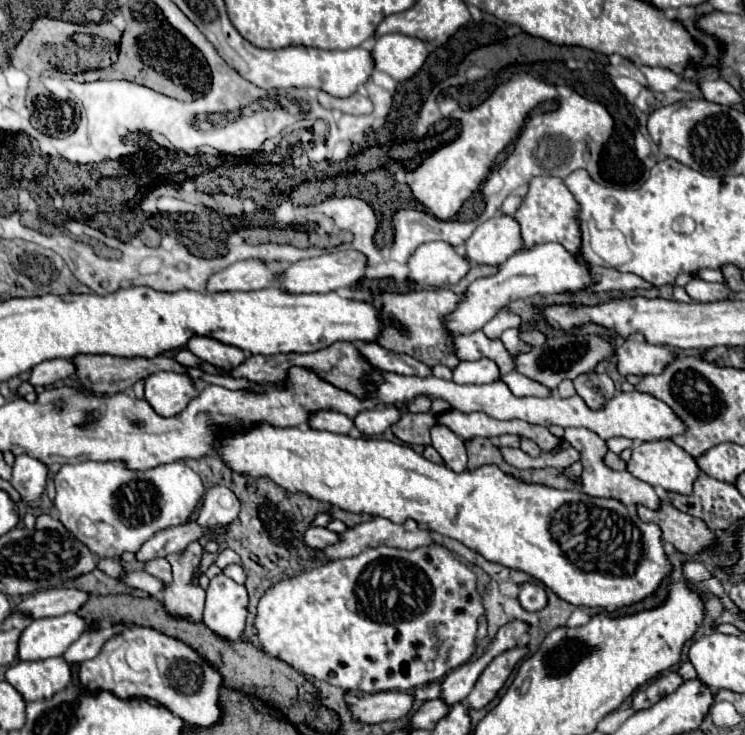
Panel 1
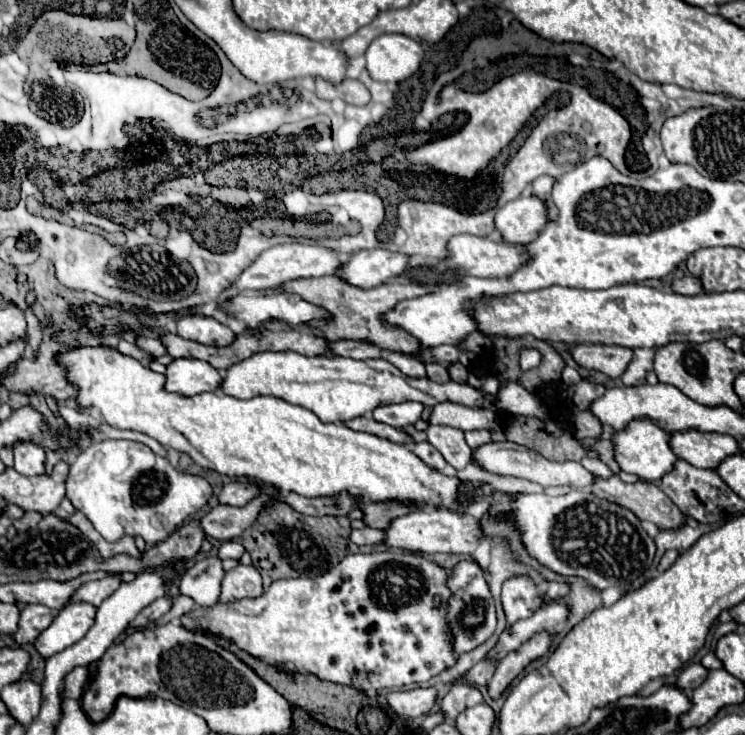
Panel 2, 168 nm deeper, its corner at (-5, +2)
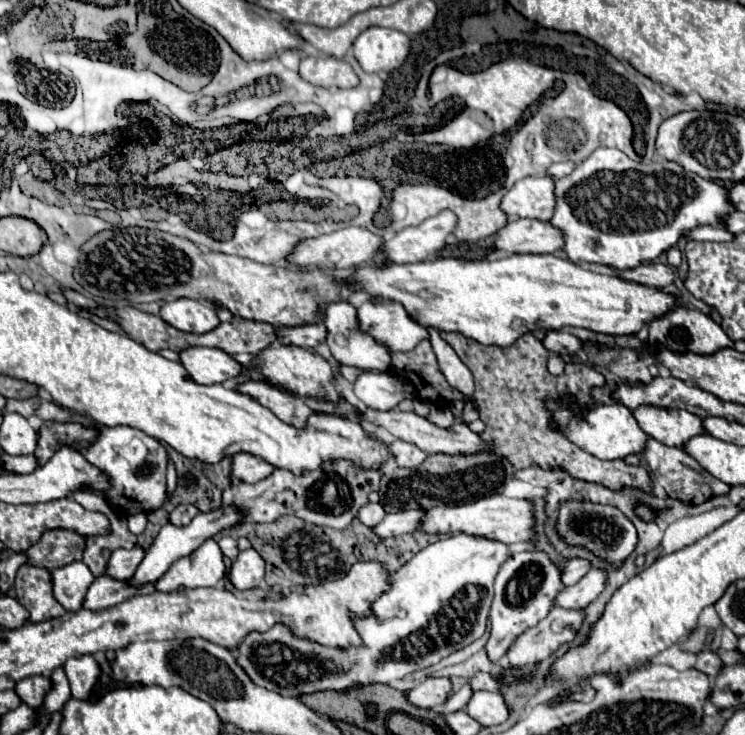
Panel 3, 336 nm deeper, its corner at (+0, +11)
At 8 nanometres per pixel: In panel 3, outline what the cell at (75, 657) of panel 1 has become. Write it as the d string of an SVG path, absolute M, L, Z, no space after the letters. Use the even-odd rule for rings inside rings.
M208 539L188 557L176 561L176 565L156 581L156 591L172 593L182 587L216 587L224 575L226 565L222 561L222 551L214 539Z

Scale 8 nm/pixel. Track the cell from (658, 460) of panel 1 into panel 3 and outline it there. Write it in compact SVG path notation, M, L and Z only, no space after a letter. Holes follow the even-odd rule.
M548 401L546 407L552 411L552 421L558 429L562 429L568 439L572 443L576 443L578 447L584 447L588 453L596 455L598 459L608 459L608 461L614 461L614 459L626 459L628 455L640 455L644 453L646 449L646 443L648 443L648 435L640 429L638 421L634 419L632 411L624 405L596 405L596 407L590 407L584 415L584 419L576 419L570 405L568 403L554 403L554 401Z

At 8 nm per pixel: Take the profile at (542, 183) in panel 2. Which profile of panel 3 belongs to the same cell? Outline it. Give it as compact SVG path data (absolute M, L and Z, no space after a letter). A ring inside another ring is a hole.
M566 161L566 163L554 163L554 165L548 167L546 173L548 173L550 177L554 177L554 179L556 179L556 177L564 177L564 175L568 175L568 173L572 171L572 165L574 165L572 161Z

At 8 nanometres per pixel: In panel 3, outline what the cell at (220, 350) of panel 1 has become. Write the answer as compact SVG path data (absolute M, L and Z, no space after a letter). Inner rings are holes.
M176 299L162 305L160 317L168 325L186 333L208 333L220 325L214 307L208 307L192 299Z

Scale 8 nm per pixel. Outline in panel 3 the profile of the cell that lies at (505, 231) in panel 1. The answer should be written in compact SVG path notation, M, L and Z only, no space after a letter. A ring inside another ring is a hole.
M526 177L520 179L502 199L500 209L512 217L550 221L554 213L554 179L544 177Z

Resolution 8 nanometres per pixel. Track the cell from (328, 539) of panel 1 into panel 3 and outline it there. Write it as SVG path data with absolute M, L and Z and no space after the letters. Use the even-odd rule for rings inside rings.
M422 509L420 511L404 511L404 513L392 513L386 515L376 527L372 527L372 531L380 537L380 539L388 539L388 537L398 537L404 533L414 533L420 517L422 517Z

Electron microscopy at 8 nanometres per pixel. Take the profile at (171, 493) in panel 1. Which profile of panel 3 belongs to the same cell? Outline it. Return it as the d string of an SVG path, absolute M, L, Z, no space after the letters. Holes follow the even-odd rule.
M102 427L94 441L90 441L86 447L78 447L82 457L94 465L110 483L106 491L98 491L94 487L82 487L82 491L96 493L98 497L104 497L108 505L120 513L154 513L162 509L168 501L168 489L166 489L166 463L168 455L166 449L156 441L154 437L148 437L140 429L132 427Z

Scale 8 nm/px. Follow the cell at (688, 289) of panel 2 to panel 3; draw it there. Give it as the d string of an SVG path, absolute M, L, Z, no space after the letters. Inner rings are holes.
M648 263L632 271L620 271L620 277L626 281L636 281L652 287L666 287L674 283L674 271L668 265L660 265L660 263Z

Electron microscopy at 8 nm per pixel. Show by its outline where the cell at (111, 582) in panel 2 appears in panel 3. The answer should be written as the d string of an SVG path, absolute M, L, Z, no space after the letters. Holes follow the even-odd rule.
M140 547L116 549L116 551L112 551L112 555L108 559L104 575L112 577L116 581L126 581L136 571L136 565L140 563L140 557L144 557L144 549L140 549Z

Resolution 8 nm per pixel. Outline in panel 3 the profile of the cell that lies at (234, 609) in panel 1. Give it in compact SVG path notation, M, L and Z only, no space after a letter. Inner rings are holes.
M254 549L242 551L232 561L230 571L228 571L228 581L238 591L260 587L262 585L262 579L264 579L264 559Z

